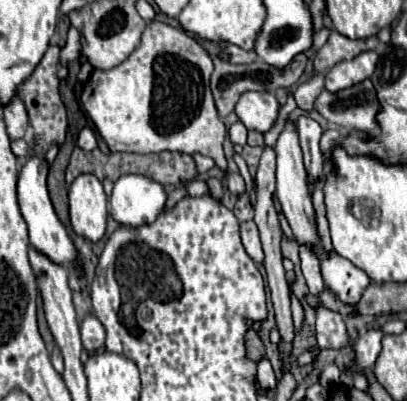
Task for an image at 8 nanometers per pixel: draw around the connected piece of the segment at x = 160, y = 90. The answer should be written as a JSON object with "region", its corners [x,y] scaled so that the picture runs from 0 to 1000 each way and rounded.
{"region":[[[371,55],[351,80],[337,125],[302,160],[283,165],[278,175],[233,175],[224,185],[219,204],[206,209],[197,259],[273,379],[371,384],[400,374],[435,374],[464,384],[474,379],[479,359],[479,379],[523,394],[528,409],[548,419],[548,349],[558,324],[528,274],[514,224],[518,180],[523,150],[484,100],[420,60]]]}

